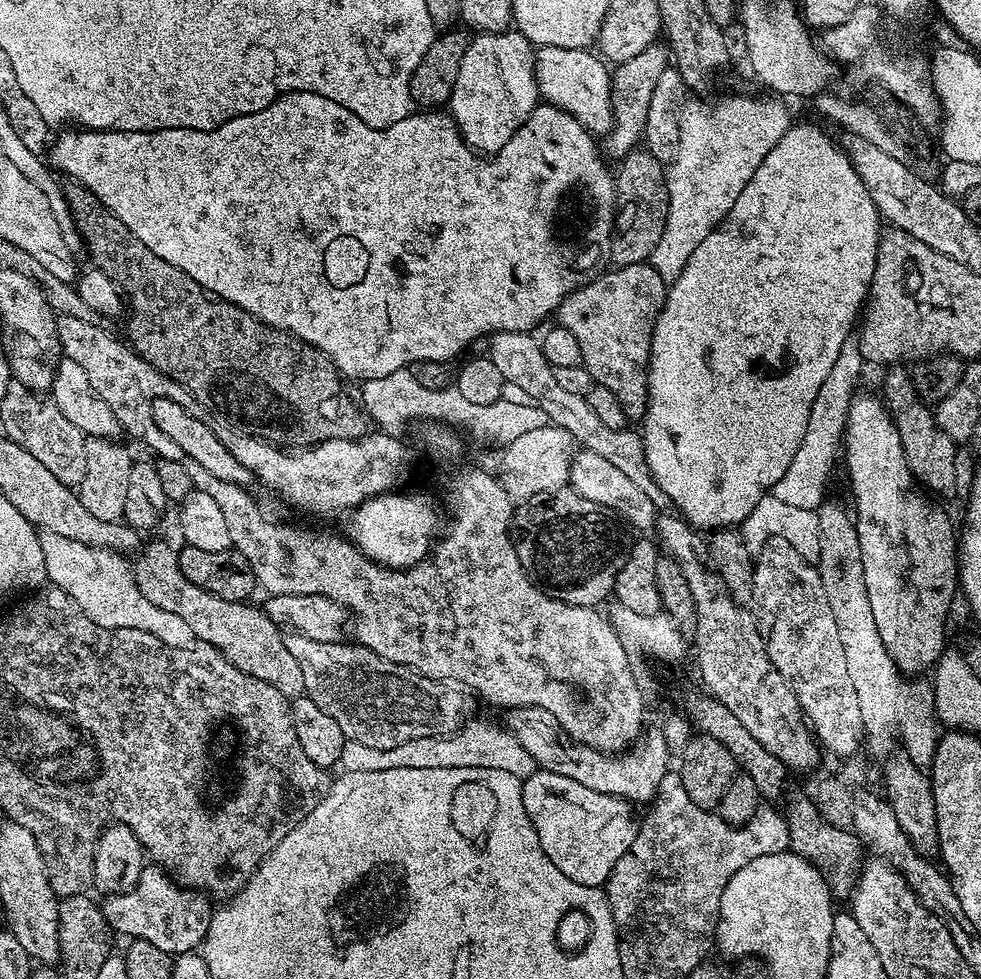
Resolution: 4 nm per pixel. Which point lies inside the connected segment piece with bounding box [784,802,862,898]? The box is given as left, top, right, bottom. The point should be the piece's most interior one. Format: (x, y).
(835, 853)

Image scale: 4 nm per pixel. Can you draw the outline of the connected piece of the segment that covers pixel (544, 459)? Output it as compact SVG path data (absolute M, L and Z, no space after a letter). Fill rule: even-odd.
M554 424L542 426L542 430L533 430L514 438L514 442L503 445L504 476L502 483L506 494L513 502L523 502L542 494L546 490L565 487L572 474L574 441L572 436Z

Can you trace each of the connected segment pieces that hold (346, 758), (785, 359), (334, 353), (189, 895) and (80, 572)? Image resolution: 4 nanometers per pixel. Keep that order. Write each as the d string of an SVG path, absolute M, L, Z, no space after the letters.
M472 720L460 725L447 736L431 736L430 738L414 738L410 742L402 742L402 746L390 746L390 750L378 750L374 746L362 746L362 742L345 740L340 755L339 767L344 772L369 772L370 770L394 770L395 768L489 768L490 770L506 770L506 774L514 774L521 782L537 771L534 758L514 738L514 734L503 723L495 724L492 720Z
M793 123L786 130L786 134L782 134L782 138L778 138L778 146L774 146L774 150L770 150L770 154L766 154L766 158L762 158L762 166L758 166L758 170L754 170L754 178L750 178L750 182L746 182L742 194L738 194L734 206L730 206L730 214L726 214L724 221L714 230L710 230L710 234L706 234L706 238L702 238L702 242L698 242L698 250L694 250L694 254L690 254L690 260L686 262L686 266L682 266L682 274L678 274L678 278L671 281L668 297L664 299L664 305L658 314L658 322L654 326L654 334L652 335L650 358L648 359L648 409L642 421L642 435L646 466L649 467L649 473L653 475L654 481L657 482L662 491L666 492L671 507L692 528L696 530L705 530L704 528L715 530L718 528L736 528L743 524L745 518L750 514L750 510L754 510L754 506L758 506L758 502L763 496L771 493L774 482L778 482L778 478L782 478L782 474L786 474L787 468L790 467L790 461L794 458L794 453L798 451L798 446L802 443L802 434L806 434L806 422L810 419L810 406L814 406L814 398L818 395L818 389L821 388L822 381L826 379L826 374L830 374L830 369L838 358L838 350L842 350L844 343L853 335L854 325L869 299L874 270L876 269L876 246L881 231L882 217L880 212L874 206L874 198L870 198L866 186L862 186L862 178L858 178L858 170L854 170L852 159L848 157L848 153L844 151L839 143L835 144L818 125Z
M313 92L283 93L277 96L274 102L270 102L270 106L245 116L236 116L233 120L220 124L214 130L163 128L157 132L103 132L100 128L80 128L79 130L61 132L64 133L57 140L55 137L50 144L50 153L52 152L50 164L57 173L65 172L69 176L67 178L69 181L81 184L86 190L90 190L90 194L94 194L94 198L98 198L98 202L102 202L102 206L106 206L106 210L110 210L114 214L114 218L118 218L118 222L122 222L122 226L126 226L126 230L130 230L130 234L134 234L134 238L138 238L138 242L146 242L146 246L150 246L150 250L154 250L154 254L158 254L158 258L170 262L170 266L178 266L178 270L190 274L190 278L194 278L194 282L203 286L205 293L230 302L234 306L246 310L251 316L261 320L263 324L269 324L278 330L286 330L297 336L302 342L322 350L336 363L341 377L347 378L349 381L352 379L363 382L370 378L386 378L386 374L394 374L400 368L408 368L420 360L455 361L455 356L471 340L478 339L483 332L485 334L494 332L531 333L535 324L542 323L547 316L551 317L555 313L556 308L568 296L568 293L600 275L609 263L610 242L612 241L612 230L616 227L616 210L618 207L616 177L613 169L611 167L608 169L609 161L606 159L597 137L587 128L584 128L582 122L578 122L578 118L574 118L566 110L554 107L553 104L537 103L535 110L528 116L528 121L517 130L514 138L510 138L510 142L506 142L506 146L502 146L502 150L498 150L487 158L477 154L465 142L464 137L456 129L451 115L445 114L443 111L420 110L413 115L402 118L402 122L394 122L394 126L371 128L366 126L366 122L362 122L362 118L358 118L358 114L346 110L346 106L338 106L338 102L330 102L330 98Z
M159 866L145 867L137 880L137 884L127 892L105 895L102 900L102 907L106 922L113 933L121 932L124 938L145 940L150 942L150 946L158 946L158 950L169 954L199 949L203 945L204 935L208 933L214 911L213 901L205 893L177 884L171 875Z
M40 532L42 558L46 558L46 574L53 585L62 590L80 609L98 626L107 628L133 628L146 630L158 637L162 643L175 648L182 648L193 643L194 637L190 626L178 618L178 614L170 614L170 610L158 610L154 602L142 598L142 590L136 585L136 573L133 565L128 564L123 555L110 552L105 548L86 546L82 542L74 542L74 538L62 538L60 534Z

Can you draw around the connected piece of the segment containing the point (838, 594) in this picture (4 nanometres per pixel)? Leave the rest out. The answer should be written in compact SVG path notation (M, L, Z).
M831 500L824 501L817 512L820 577L834 622L837 623L849 677L857 693L867 745L876 753L886 756L893 751L894 740L898 737L906 744L905 753L915 764L929 767L940 737L939 731L936 732L938 721L932 685L929 681L920 680L922 678L903 676L882 642L874 614L871 613L869 594L866 593L861 548L851 513Z

